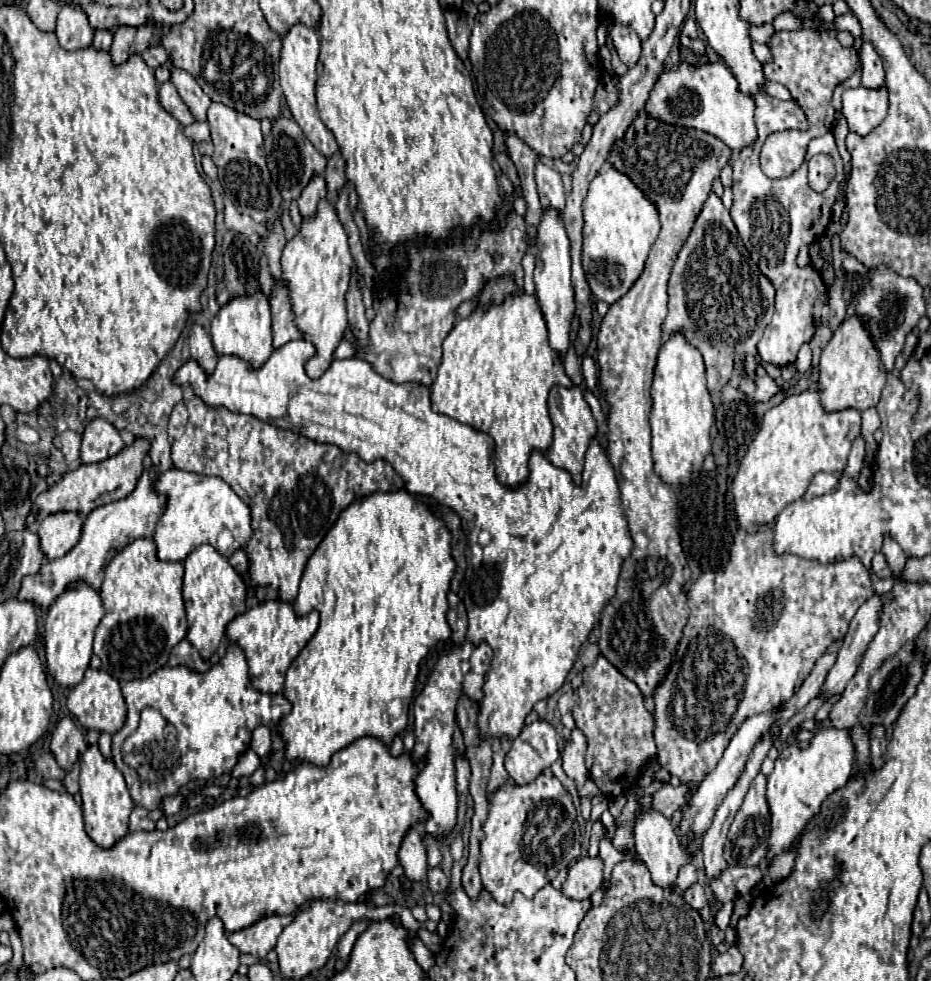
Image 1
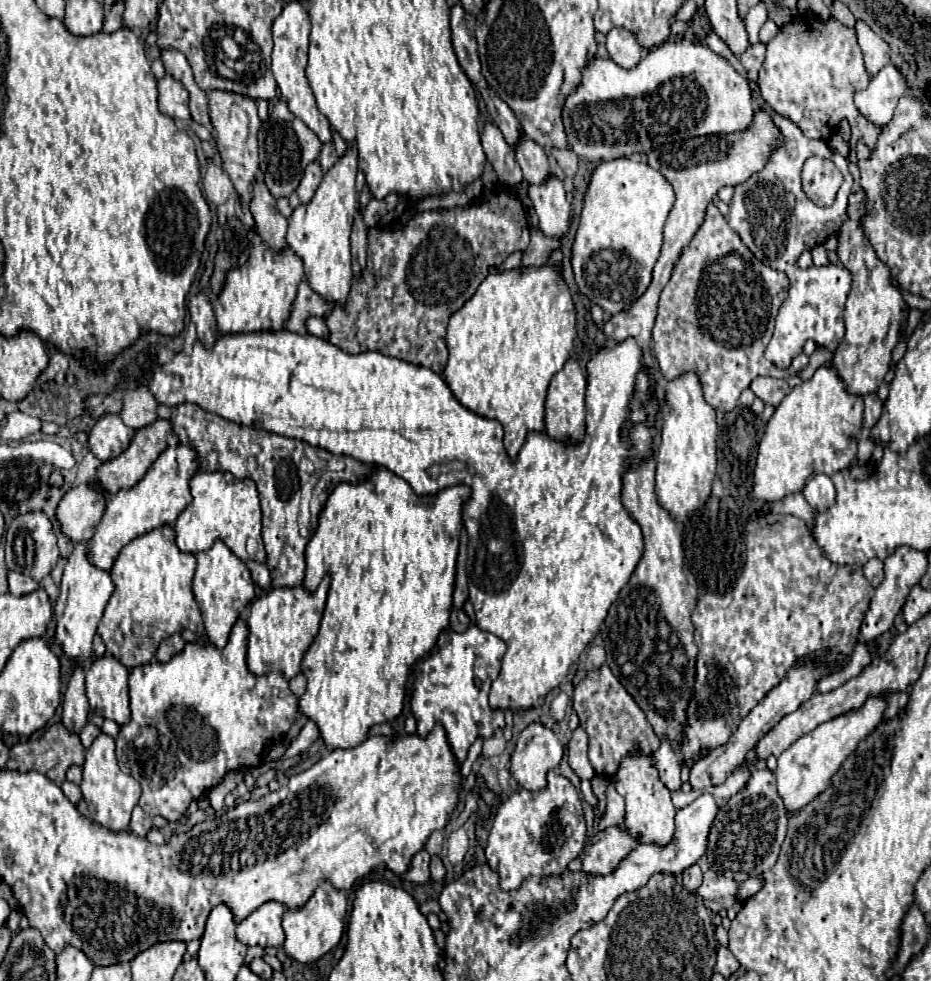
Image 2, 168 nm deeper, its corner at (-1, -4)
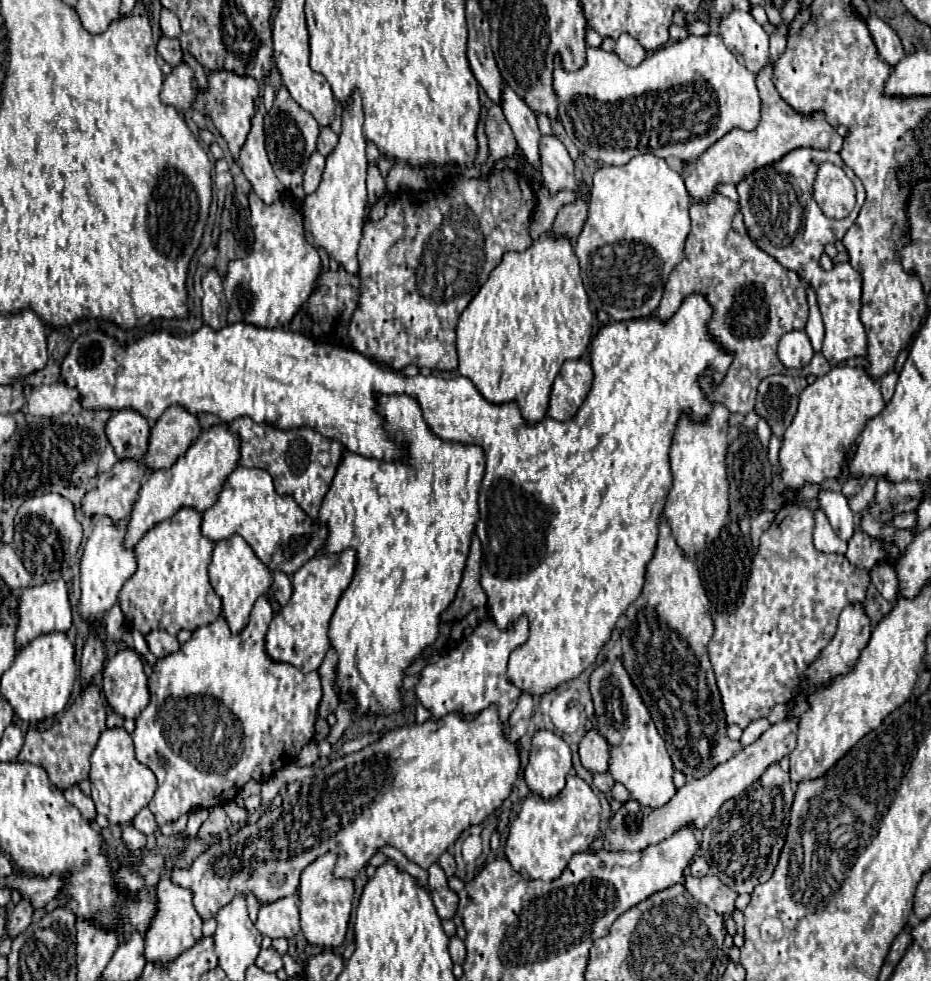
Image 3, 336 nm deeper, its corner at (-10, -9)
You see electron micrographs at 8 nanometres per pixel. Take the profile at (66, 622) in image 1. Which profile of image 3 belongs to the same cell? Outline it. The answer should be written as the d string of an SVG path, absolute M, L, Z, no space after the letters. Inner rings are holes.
M97 516L93 518L93 532L87 538L87 544L83 548L81 558L81 602L79 612L83 620L97 624L107 610L117 602L117 594L123 588L123 584L133 576L137 570L137 558L135 550L125 548L123 536L127 532L129 518L113 522L109 516Z

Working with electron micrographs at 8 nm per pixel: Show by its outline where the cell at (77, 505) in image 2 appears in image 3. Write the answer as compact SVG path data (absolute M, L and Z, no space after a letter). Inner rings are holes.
M119 460L109 472L99 474L97 484L83 498L83 512L89 516L107 514L115 522L127 518L137 500L147 466L141 460Z

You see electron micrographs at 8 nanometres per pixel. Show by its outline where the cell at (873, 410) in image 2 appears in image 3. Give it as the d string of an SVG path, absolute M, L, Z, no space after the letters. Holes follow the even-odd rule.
M893 370L893 372L887 372L885 376L881 376L881 392L883 392L883 398L885 398L885 402L889 402L891 400L891 396L893 396L893 392L895 392L895 384L897 384L897 378L899 378L899 374Z

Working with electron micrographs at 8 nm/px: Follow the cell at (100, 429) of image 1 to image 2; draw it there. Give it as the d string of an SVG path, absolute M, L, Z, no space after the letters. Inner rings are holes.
M104 415L92 427L88 445L100 461L110 461L128 449L132 435L134 431L122 423L120 415Z

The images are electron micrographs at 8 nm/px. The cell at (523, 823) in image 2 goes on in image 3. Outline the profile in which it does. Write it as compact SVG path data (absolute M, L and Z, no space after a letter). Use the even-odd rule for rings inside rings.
M577 774L567 776L567 786L551 800L543 800L537 794L529 794L521 806L521 812L509 828L505 844L505 856L511 866L525 876L525 880L541 878L545 882L561 876L571 856L591 846L599 832L601 804L591 786Z

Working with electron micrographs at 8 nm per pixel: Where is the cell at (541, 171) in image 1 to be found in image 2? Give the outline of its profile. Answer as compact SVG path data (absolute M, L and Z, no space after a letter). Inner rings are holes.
M522 137L522 141L516 145L514 153L516 153L518 165L522 167L524 179L530 185L544 183L544 179L548 179L548 175L552 175L552 169L550 169L550 163L548 163L548 155L534 141Z

